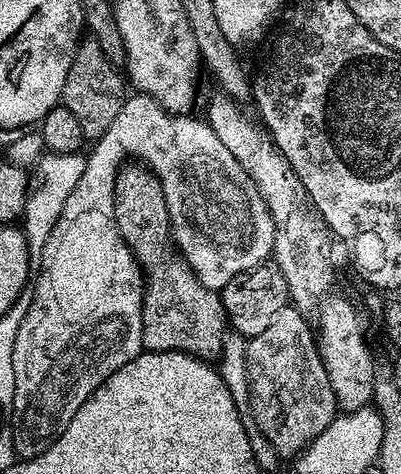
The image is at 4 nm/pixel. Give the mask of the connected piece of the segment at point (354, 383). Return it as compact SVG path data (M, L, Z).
M328 296L326 302L317 310L319 354L323 357L323 366L329 375L331 389L335 393L336 406L343 411L365 408L372 404L377 361L376 358L371 358L371 349L367 346L367 337L363 334L358 311L345 298L335 296Z

